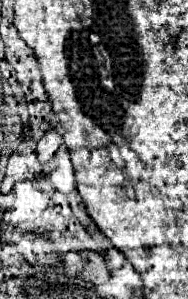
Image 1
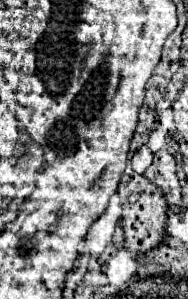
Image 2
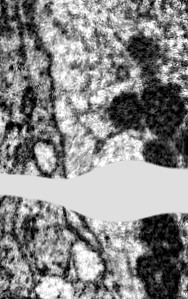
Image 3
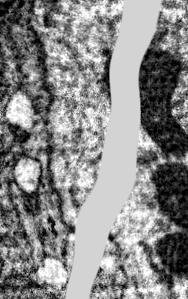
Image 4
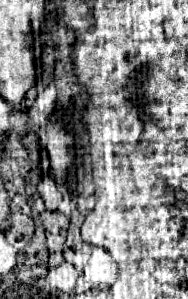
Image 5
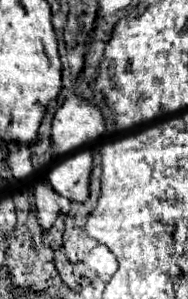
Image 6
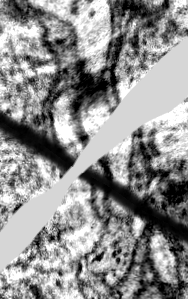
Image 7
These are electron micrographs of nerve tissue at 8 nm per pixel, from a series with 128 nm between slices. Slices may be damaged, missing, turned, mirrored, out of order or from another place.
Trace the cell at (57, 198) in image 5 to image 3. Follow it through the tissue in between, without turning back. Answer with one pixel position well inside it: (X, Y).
(45, 155)

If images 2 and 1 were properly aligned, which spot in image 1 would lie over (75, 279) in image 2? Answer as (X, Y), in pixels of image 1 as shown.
(112, 279)

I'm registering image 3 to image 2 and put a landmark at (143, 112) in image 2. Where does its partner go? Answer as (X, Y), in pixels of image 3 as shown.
(46, 97)

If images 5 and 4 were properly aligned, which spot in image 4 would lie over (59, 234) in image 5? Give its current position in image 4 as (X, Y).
(45, 232)

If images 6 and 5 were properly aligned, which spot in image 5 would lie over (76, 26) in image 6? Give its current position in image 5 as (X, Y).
(70, 9)

